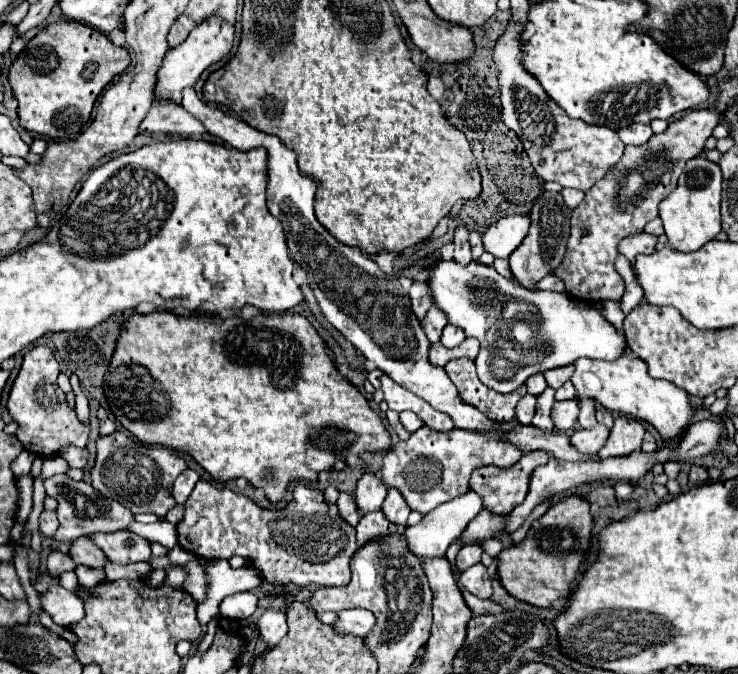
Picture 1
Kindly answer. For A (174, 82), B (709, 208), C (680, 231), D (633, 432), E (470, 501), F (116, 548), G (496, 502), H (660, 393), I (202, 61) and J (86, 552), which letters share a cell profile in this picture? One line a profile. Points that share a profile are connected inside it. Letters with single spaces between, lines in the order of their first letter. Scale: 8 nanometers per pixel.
A I
B C
D
E
F
G
H
J

